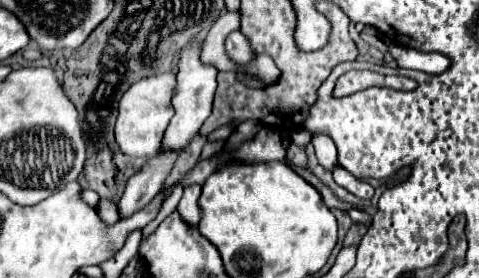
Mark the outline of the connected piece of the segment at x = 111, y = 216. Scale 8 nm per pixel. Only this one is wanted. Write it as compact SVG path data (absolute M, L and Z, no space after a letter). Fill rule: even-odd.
M99 200L99 204L97 204L95 210L97 210L99 218L101 218L105 224L115 224L115 222L119 220L117 206L115 202L111 202L111 200Z

